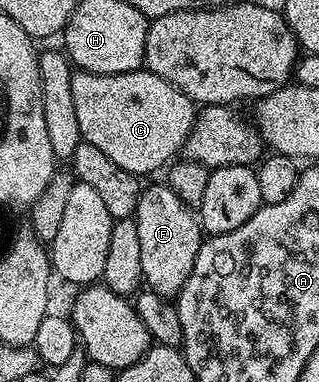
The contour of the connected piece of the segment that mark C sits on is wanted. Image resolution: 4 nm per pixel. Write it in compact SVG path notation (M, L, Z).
M146 68L127 71L123 74L117 75L96 75L94 72L83 72L80 70L74 71L71 82L71 96L74 99L75 118L78 119L82 141L89 145L98 147L103 154L106 154L111 162L118 163L123 170L127 170L129 173L135 173L138 176L144 176L144 174L153 172L161 166L163 168L165 165L168 165L182 151L186 138L193 129L193 125L196 124L197 108L195 102L187 98L187 96L183 94L182 91L178 90L177 87L171 86L166 79L159 78L157 74L150 72Z

